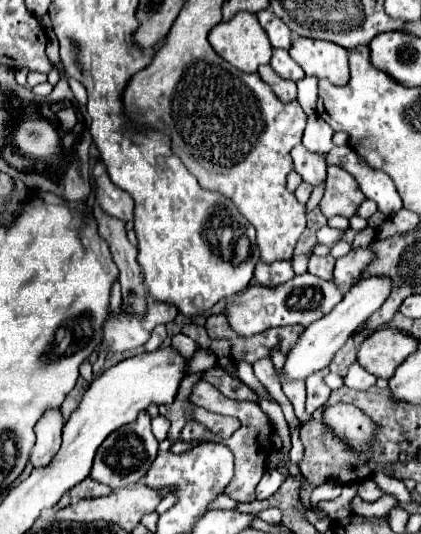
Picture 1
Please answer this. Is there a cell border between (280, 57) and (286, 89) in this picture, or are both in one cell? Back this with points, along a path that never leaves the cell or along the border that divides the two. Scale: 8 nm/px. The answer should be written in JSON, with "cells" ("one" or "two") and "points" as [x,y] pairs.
{"cells":"two","points":[[269,64],[274,69],[274,72],[278,74],[278,76],[281,76],[283,79],[286,80],[292,80],[292,82],[297,83]]}

